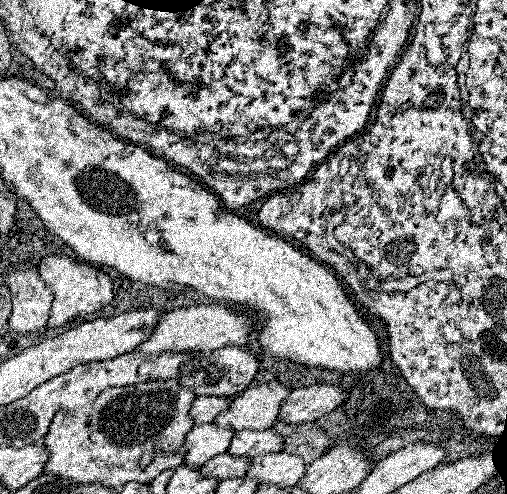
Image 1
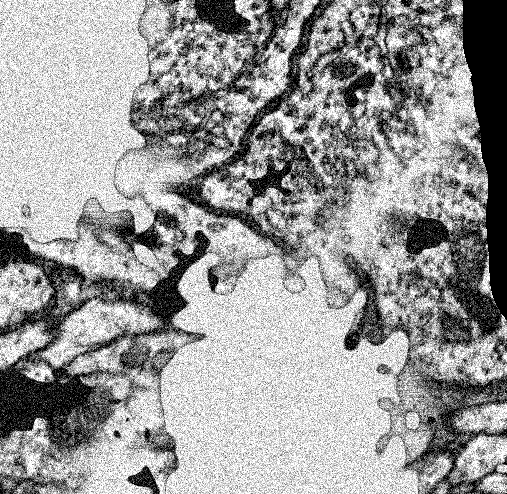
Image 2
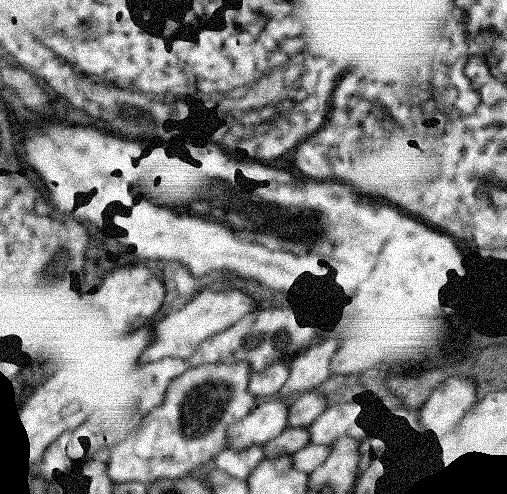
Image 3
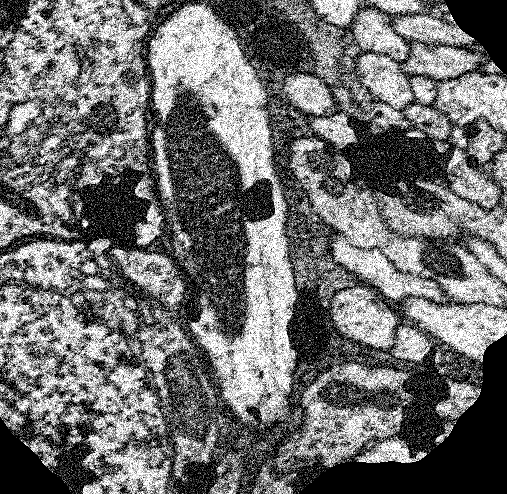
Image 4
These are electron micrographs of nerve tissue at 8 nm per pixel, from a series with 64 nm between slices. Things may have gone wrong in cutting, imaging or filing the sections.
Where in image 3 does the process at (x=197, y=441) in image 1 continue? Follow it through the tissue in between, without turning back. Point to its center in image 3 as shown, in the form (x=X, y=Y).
(x=265, y=422)

